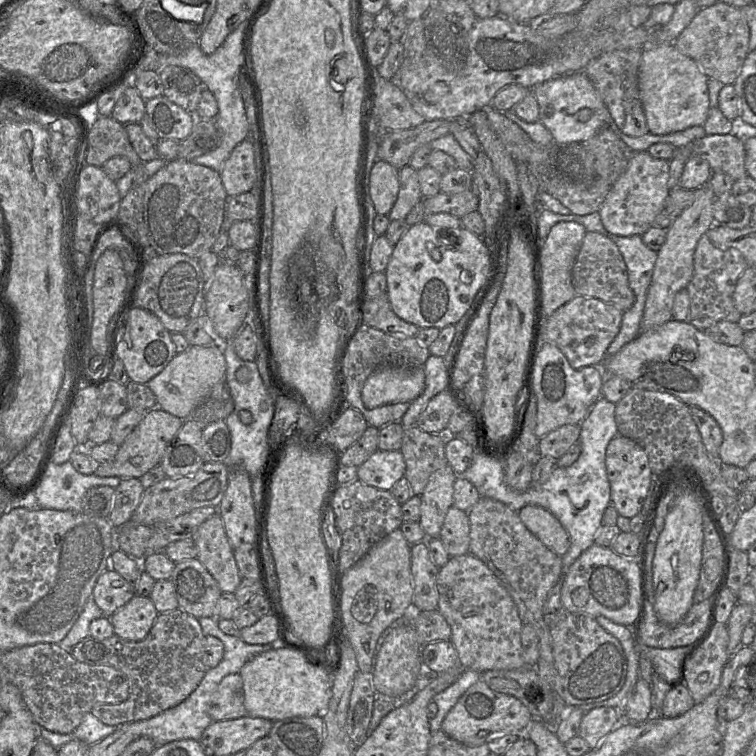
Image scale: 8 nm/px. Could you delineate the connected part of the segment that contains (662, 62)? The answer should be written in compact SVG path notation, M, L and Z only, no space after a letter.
M674 43L643 49L639 69L639 89L649 133L666 135L692 126L703 126L710 107L707 75Z

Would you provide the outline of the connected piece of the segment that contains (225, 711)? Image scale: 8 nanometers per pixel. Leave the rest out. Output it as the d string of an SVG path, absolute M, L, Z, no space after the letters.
M239 673L225 676L208 705L212 721L231 720L247 714L244 705L243 680Z

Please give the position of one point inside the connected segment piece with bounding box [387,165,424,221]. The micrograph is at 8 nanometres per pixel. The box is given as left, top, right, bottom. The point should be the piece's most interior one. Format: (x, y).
(409, 195)

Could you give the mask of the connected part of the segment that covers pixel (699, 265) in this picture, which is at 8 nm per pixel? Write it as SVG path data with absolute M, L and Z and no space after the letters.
M705 233L695 249L694 271L691 281L687 286L690 298L688 321L699 330L706 330L719 321L738 323L742 317L735 308L733 292L740 276L748 264L735 249L721 250L715 247Z

